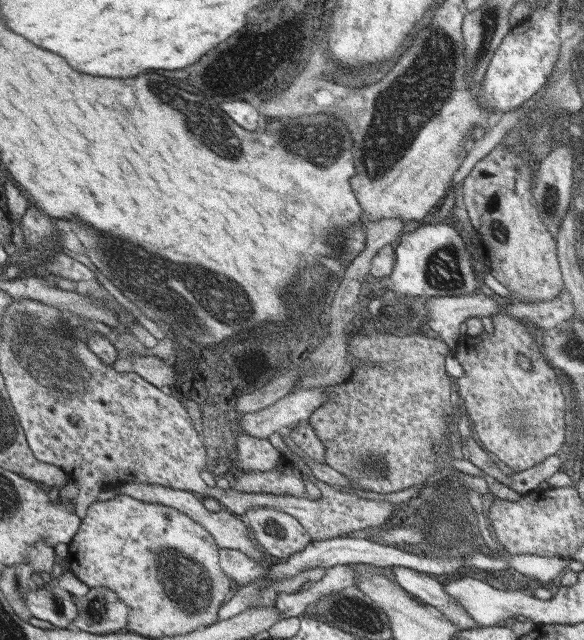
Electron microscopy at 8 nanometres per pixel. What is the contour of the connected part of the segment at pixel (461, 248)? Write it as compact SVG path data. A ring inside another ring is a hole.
M440 221L420 224L412 230L404 230L395 243L395 267L390 272L392 284L388 295L413 300L416 295L452 297L479 292L478 281L470 265L470 253L458 231Z

